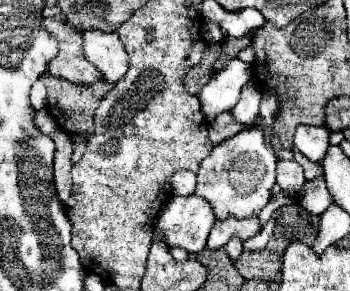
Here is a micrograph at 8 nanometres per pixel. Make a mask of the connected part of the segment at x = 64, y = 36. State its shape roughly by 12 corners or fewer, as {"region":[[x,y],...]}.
{"region":[[64,20],[42,26],[60,44],[48,74],[94,84],[102,74],[82,52],[82,32]]}

